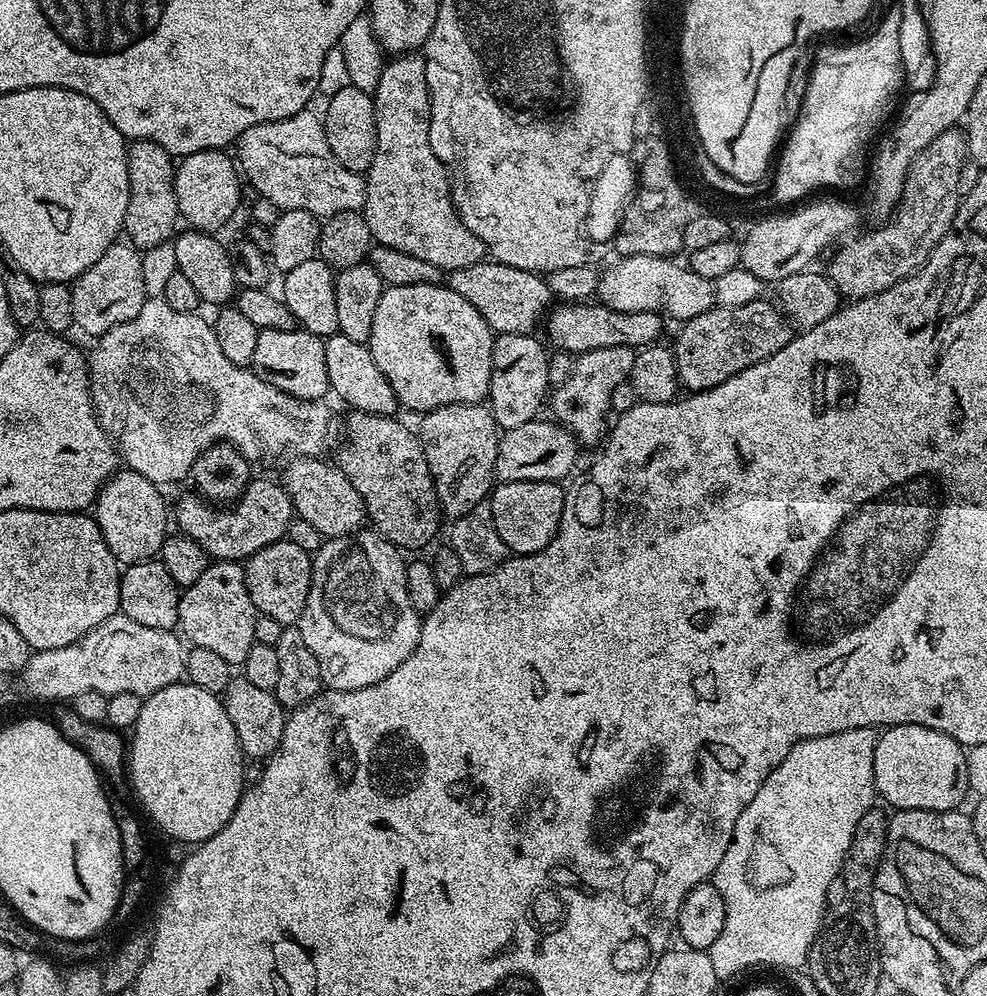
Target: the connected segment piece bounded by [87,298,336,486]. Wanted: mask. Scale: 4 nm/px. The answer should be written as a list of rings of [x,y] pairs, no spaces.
[[[162,298],[145,300],[142,310],[138,310],[138,314],[134,318],[130,318],[130,322],[122,322],[118,326],[114,326],[107,334],[99,337],[95,344],[96,349],[93,350],[92,356],[90,352],[87,362],[96,417],[104,425],[104,430],[108,433],[112,443],[116,445],[119,459],[123,463],[125,460],[128,463],[125,465],[131,471],[142,474],[142,478],[146,478],[151,484],[165,486],[164,484],[176,484],[179,480],[187,481],[198,454],[202,454],[202,450],[206,450],[212,444],[221,442],[232,444],[250,462],[257,462],[256,460],[276,460],[283,452],[289,452],[287,455],[292,458],[298,456],[320,458],[325,455],[324,451],[327,450],[328,443],[332,440],[332,431],[336,428],[336,420],[332,417],[331,410],[327,408],[327,403],[318,400],[299,400],[270,386],[270,382],[263,380],[251,367],[234,366],[234,362],[230,362],[230,358],[226,358],[226,354],[222,354],[222,349],[218,346],[215,327],[209,321],[207,324],[196,312],[173,310]]]

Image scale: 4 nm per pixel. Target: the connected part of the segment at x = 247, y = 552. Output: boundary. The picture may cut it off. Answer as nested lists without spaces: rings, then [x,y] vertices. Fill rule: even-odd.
[[[249,480],[244,493],[227,506],[213,506],[199,494],[184,496],[174,508],[174,524],[183,535],[194,538],[212,560],[247,561],[258,550],[289,535],[288,527],[294,521],[292,499],[284,490],[283,483],[272,480]]]

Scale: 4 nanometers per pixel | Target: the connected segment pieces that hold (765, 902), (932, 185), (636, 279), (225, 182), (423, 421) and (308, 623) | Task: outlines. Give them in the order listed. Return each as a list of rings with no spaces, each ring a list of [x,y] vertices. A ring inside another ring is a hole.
[[[859,728],[858,730],[842,730],[838,734],[826,734],[815,736],[809,740],[799,740],[782,758],[782,762],[769,774],[766,782],[758,789],[758,794],[742,810],[738,822],[734,826],[734,834],[730,846],[726,846],[726,854],[722,854],[722,862],[718,862],[716,873],[710,877],[715,884],[718,894],[726,902],[726,926],[722,926],[722,934],[714,938],[714,942],[707,948],[710,962],[714,962],[714,974],[718,978],[724,976],[736,976],[747,968],[756,968],[759,964],[773,964],[776,968],[800,968],[803,969],[808,962],[808,951],[812,948],[810,942],[815,931],[817,921],[824,919],[824,903],[826,894],[830,890],[830,882],[838,874],[846,854],[850,850],[850,842],[854,838],[854,830],[858,830],[858,822],[862,822],[862,814],[866,814],[874,807],[878,800],[876,783],[874,782],[874,750],[876,749],[877,733],[871,728]]]
[[[959,127],[947,128],[938,134],[922,150],[922,154],[914,158],[908,167],[904,187],[899,189],[900,201],[888,225],[876,228],[865,236],[853,235],[835,249],[837,252],[826,267],[826,275],[841,297],[854,301],[876,296],[917,272],[927,262],[934,246],[938,246],[940,239],[952,229],[961,201],[957,191],[958,174],[967,160],[968,142]]]
[[[620,256],[617,261],[599,273],[600,281],[596,287],[599,303],[607,308],[619,312],[659,312],[665,317],[673,316],[676,322],[683,322],[698,314],[706,314],[716,304],[713,281],[702,278],[702,274],[694,274],[683,263],[675,264],[675,259],[666,256]]]
[[[211,148],[183,157],[176,164],[176,201],[183,223],[198,232],[219,233],[219,228],[241,207],[241,183],[237,161],[227,151]]]
[[[484,402],[442,406],[423,413],[419,420],[420,445],[432,475],[436,500],[441,513],[453,522],[489,499],[502,432],[494,422],[492,409]]]
[[[361,530],[346,536],[334,536],[325,539],[323,543],[324,545],[317,552],[314,552],[312,556],[310,594],[306,594],[306,606],[300,615],[298,627],[302,634],[302,639],[306,641],[306,646],[310,646],[310,651],[314,653],[314,658],[318,658],[320,678],[325,689],[333,692],[362,690],[362,686],[374,686],[374,682],[382,682],[382,678],[386,678],[386,674],[398,670],[398,666],[402,666],[402,662],[406,662],[406,658],[410,658],[410,654],[418,646],[422,616],[421,613],[414,610],[414,606],[410,602],[410,594],[406,594],[406,574],[404,573],[406,560],[400,557],[403,555],[401,549],[397,548],[396,545],[385,540],[383,536],[372,530]]]

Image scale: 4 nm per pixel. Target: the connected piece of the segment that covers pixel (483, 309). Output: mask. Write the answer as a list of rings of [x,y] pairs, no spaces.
[[[488,258],[479,260],[474,266],[447,273],[446,287],[454,290],[454,294],[462,294],[462,298],[466,298],[466,302],[470,302],[470,306],[474,306],[482,318],[486,318],[496,334],[535,333],[535,328],[539,324],[541,327],[546,309],[554,300],[543,275],[498,264]]]

